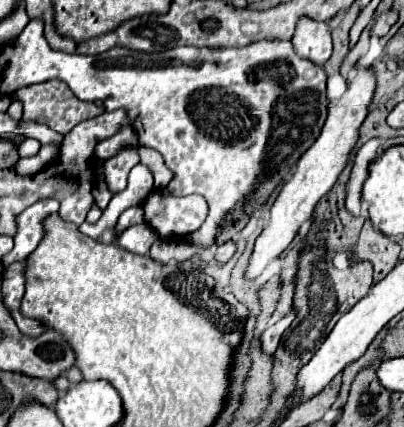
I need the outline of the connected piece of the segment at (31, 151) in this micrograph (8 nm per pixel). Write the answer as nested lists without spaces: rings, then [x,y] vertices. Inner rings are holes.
[[[26,139],[18,146],[18,154],[20,158],[31,157],[36,155],[41,148],[41,143],[35,139]]]

